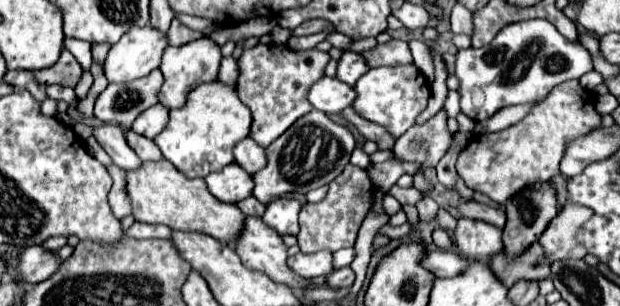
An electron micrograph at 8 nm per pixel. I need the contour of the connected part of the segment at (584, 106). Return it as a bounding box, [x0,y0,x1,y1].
[457,81,601,205]

